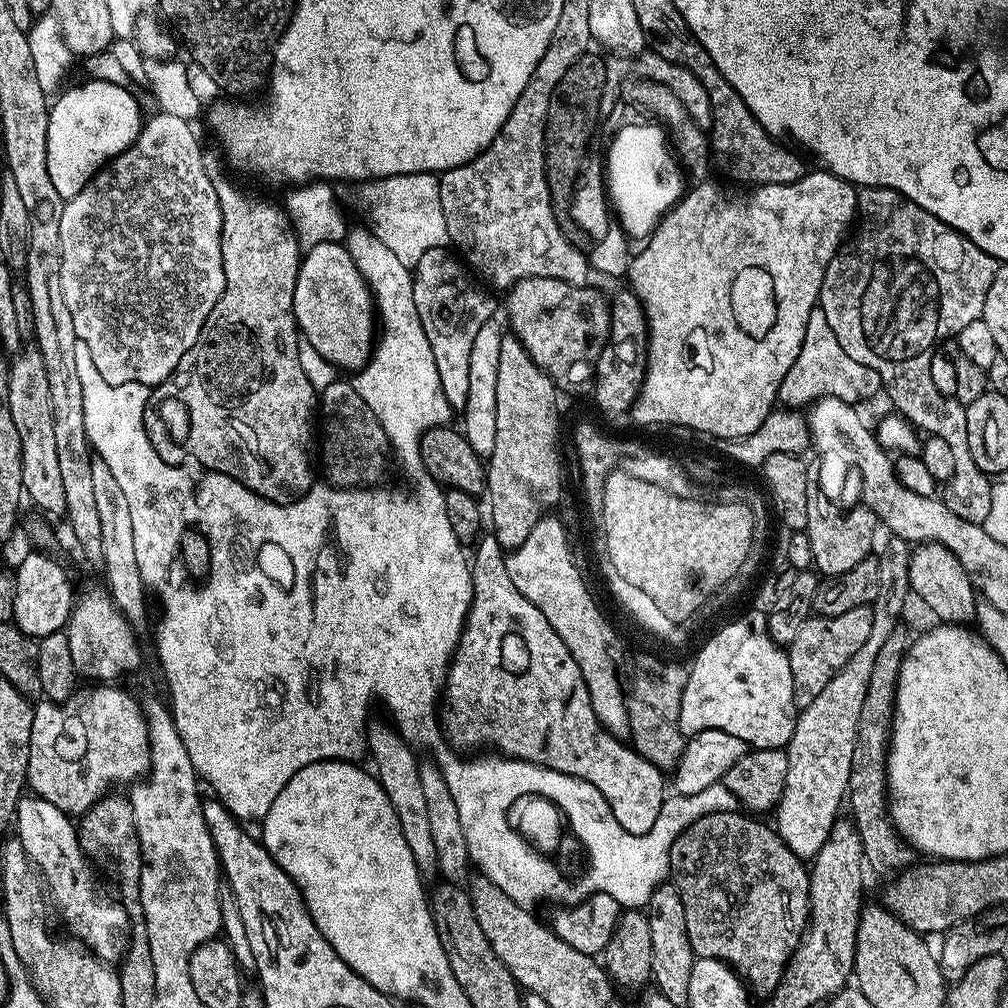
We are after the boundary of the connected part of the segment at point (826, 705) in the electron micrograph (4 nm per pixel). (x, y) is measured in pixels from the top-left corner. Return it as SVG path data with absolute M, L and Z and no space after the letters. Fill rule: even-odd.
M884 584L878 586L878 598L872 605L874 625L870 638L847 663L847 666L826 684L818 698L797 715L794 734L785 747L788 758L786 782L777 803L774 826L790 850L803 860L812 860L830 838L838 810L844 804L851 770L852 753L857 738L860 712L867 688L868 671L888 635L901 621L901 614L912 591L906 584Z

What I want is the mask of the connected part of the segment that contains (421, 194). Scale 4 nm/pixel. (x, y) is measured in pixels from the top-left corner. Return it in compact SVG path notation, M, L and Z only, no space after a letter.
M433 173L385 176L367 181L359 188L368 212L370 230L394 253L394 258L414 270L426 250L447 247L450 242L442 214L440 181Z

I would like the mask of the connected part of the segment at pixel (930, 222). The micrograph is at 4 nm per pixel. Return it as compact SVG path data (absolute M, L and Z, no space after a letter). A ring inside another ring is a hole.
M873 188L872 197L874 204L858 214L856 237L854 232L836 256L830 258L830 266L826 266L818 306L822 314L826 314L838 346L842 346L854 362L878 370L883 391L886 396L888 392L896 407L893 409L909 424L916 420L936 420L936 412L960 412L964 405L951 396L942 395L938 386L934 386L934 378L930 378L930 358L941 341L956 338L964 326L983 317L986 294L990 291L990 282L994 282L998 261L910 198L889 188Z

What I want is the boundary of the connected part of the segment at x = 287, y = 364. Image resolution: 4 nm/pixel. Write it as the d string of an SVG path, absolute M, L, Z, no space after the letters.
M211 154L205 155L204 165L206 166L206 174L210 174L210 182L214 182L216 187L216 193L220 199L220 209L222 210L222 270L226 274L226 286L224 287L224 293L222 298L218 298L218 302L214 306L214 310L210 310L210 318L206 318L206 322L202 326L202 330L198 334L198 342L194 342L194 346L190 346L190 350L186 350L186 354L182 354L182 362L178 362L178 366L172 371L172 377L169 380L163 380L162 383L155 385L151 389L148 398L148 409L144 412L144 425L148 431L148 437L150 442L154 446L154 450L158 450L158 454L164 460L170 462L182 462L183 460L196 460L203 468L209 468L215 472L220 473L221 477L237 480L239 484L243 484L245 488L249 488L256 495L262 496L267 500L288 502L293 498L301 497L304 493L308 492L314 483L314 477L312 477L312 456L314 460L314 444L312 448L312 416L314 420L314 413L318 408L318 394L310 386L309 380L306 378L306 374L302 374L302 365L298 362L298 338L301 333L296 326L296 315L294 314L294 290L296 289L296 283L298 282L298 274L300 273L300 261L302 259L302 251L299 243L296 241L295 230L292 228L291 220L283 207L279 203L271 204L268 200L255 200L252 196L247 196L230 177L224 173L225 165L222 163L219 155L211 156Z

